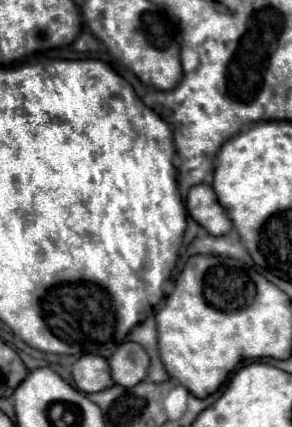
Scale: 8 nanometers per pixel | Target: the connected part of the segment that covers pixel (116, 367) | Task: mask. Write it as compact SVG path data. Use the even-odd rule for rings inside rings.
M123 343L109 357L109 367L111 367L111 377L117 385L135 387L147 377L149 355L139 343Z

